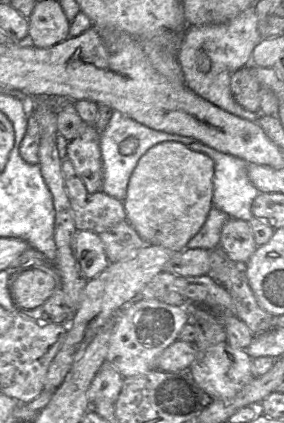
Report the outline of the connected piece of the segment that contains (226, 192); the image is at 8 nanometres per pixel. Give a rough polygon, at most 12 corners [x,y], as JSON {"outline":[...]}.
{"outline":[[199,141],[187,146],[213,160],[213,206],[253,218],[260,191],[248,162]]}

